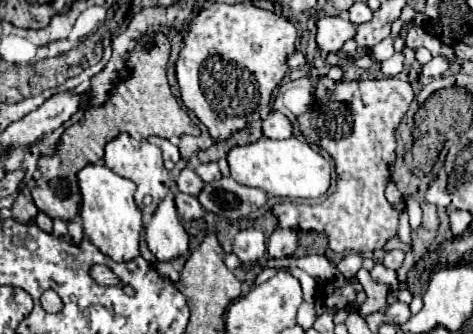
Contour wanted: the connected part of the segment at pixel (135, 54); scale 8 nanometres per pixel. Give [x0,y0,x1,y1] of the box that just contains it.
[32,33,200,221]

